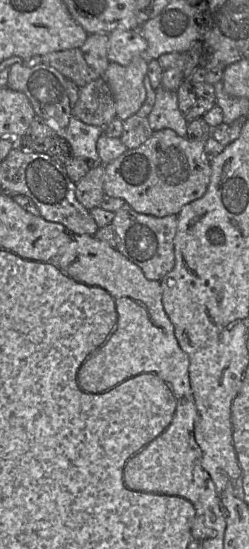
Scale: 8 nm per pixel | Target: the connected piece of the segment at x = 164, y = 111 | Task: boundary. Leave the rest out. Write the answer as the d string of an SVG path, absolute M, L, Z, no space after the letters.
M160 86L156 89L156 99L147 116L153 131L171 129L181 137L187 137L188 122L178 106L177 92Z

